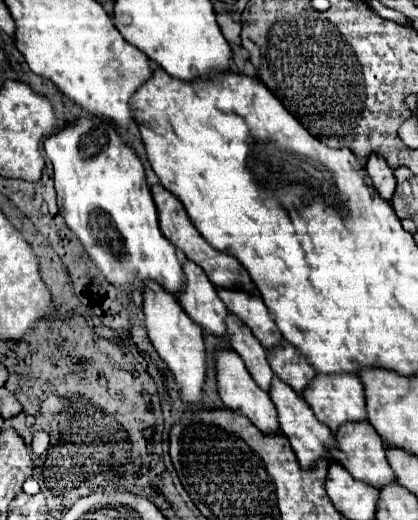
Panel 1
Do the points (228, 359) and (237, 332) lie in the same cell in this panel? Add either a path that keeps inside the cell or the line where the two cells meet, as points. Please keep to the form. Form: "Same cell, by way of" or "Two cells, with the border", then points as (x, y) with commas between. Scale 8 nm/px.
Two cells, with the border (230, 348), (242, 357), (247, 371), (252, 375), (256, 384), (268, 393)

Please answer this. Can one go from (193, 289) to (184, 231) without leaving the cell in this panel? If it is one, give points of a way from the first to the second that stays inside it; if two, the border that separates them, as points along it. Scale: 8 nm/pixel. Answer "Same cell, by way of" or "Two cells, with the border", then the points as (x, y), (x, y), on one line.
Two cells, with the border (182, 256), (198, 264), (206, 273), (206, 276), (208, 276), (208, 280), (211, 280), (212, 284), (217, 288)

